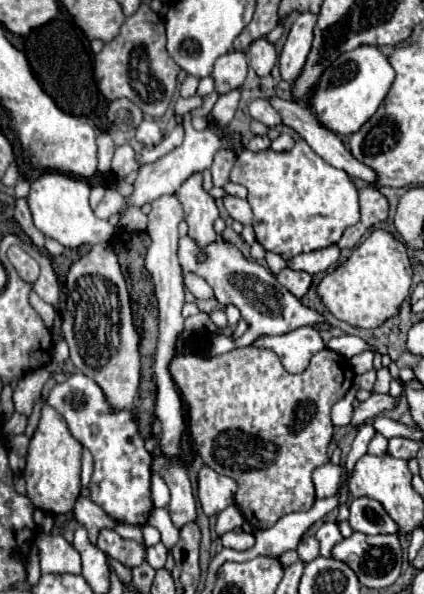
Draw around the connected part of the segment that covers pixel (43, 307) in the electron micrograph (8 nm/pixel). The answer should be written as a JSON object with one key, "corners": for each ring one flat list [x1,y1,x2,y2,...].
{"corners":[[34,292,30,294,30,304,34,306,34,310,42,316,42,320,44,320,44,324,48,326,48,328,52,328,52,320,54,320,54,308,48,304,48,302,44,302,42,298,38,298]]}

